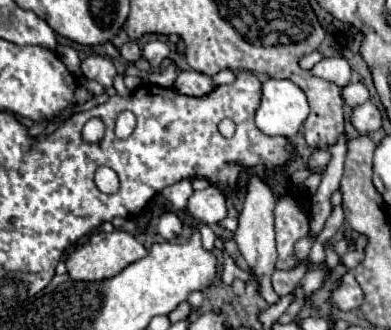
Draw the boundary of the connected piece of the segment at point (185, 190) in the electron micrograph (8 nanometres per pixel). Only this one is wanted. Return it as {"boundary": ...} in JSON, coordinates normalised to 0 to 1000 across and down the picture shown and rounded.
{"boundary":[[[458,545],[453,558],[427,564],[412,588],[417,588],[417,600],[432,612],[437,636],[448,636],[448,642],[473,642],[473,636],[478,636],[478,606],[483,606],[488,588],[494,588],[488,545]]]}

